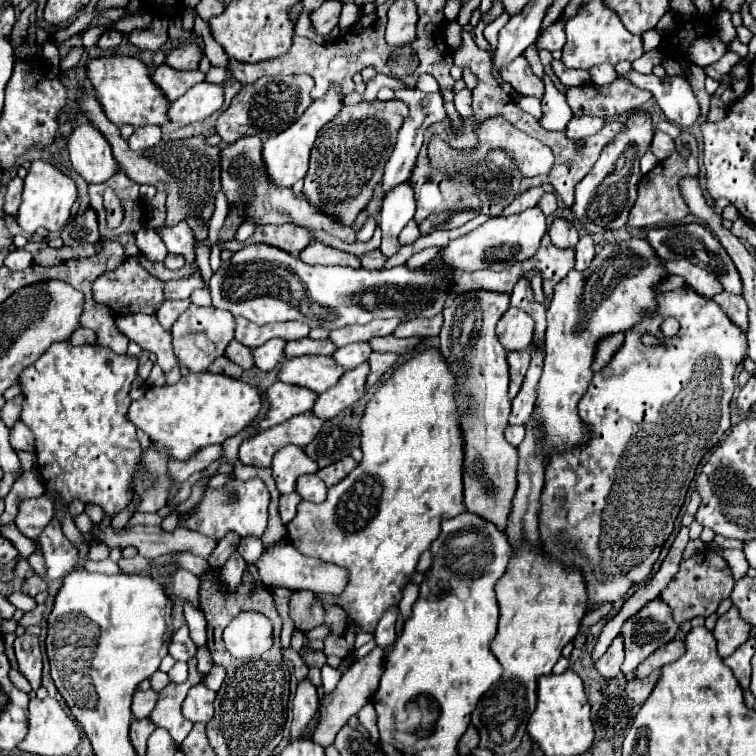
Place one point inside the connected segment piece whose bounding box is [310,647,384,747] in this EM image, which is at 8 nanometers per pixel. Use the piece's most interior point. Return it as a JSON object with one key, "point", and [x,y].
{"point":[359,683]}

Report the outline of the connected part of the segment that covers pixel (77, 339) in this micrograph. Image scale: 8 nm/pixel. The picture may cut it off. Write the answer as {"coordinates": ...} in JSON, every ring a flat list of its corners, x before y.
{"coordinates":[[78,327,78,329,72,333,72,337,70,337,70,343,72,343,72,345,92,343,92,341,96,341,96,335,94,335,94,331,90,331,90,329,84,329,84,327]]}

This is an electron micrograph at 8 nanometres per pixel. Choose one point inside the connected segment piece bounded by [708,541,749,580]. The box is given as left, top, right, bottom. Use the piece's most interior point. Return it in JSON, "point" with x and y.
{"point":[736,560]}

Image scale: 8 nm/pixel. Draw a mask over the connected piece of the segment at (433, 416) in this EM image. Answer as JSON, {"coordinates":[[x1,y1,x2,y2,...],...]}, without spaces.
{"coordinates":[[428,349,424,353,418,353,416,357,408,359,402,367,396,369,396,373,372,395,372,399,368,401,366,405,366,411,364,411,364,417,362,417,362,453,364,453,364,459,362,463,346,477,342,479,340,483,336,483,334,487,328,489,328,499,324,503,308,503,308,501,302,501,298,505,298,515,294,517,294,521,290,521,286,525,286,531,288,531,288,541,304,555,308,557,318,557,320,561,326,561,326,563,334,563,338,567,344,567,348,571,348,585,344,587,344,591,340,595,316,595,326,611,324,615,324,625,330,627,330,633,328,637,324,637,324,649,326,649,326,655,336,655,340,659,346,659,352,655,354,651,354,639,356,639,356,633,362,629,366,633,374,633,380,617,386,613,386,609,390,609,390,605,396,605,400,601,400,591,402,587,408,583,408,577,414,573,414,567,420,559,420,555,430,549,430,543,438,537,440,533,440,523,444,519,452,519,456,517,458,513,466,511,464,507,464,501,462,501,462,459,464,459,464,451,462,451,462,435,460,435,460,429,458,429,458,413,456,413,456,401,454,401,454,377,448,369,448,365,444,363,444,359,440,357,438,351,434,349]]}

